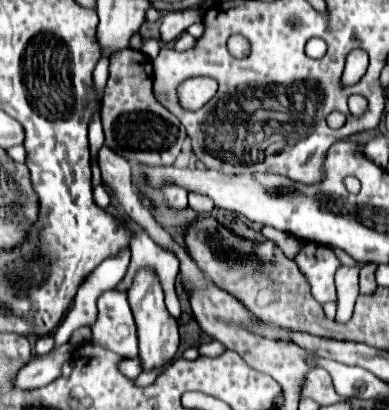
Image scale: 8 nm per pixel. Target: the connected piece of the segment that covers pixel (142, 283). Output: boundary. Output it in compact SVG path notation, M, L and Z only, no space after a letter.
M151 266L139 268L133 276L129 290L127 290L127 296L129 296L131 312L133 312L135 322L137 322L139 358L141 358L143 370L167 366L179 348L179 332L177 332L177 320L169 314L169 310L165 306L165 294L163 294L157 272Z

